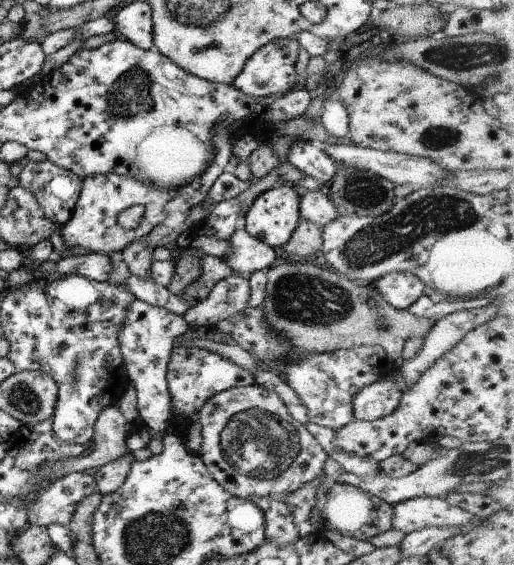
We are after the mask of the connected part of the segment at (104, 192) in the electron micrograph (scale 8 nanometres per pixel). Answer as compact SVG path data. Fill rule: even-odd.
M228 127L216 129L212 145L214 146L214 157L208 167L201 175L196 177L189 184L178 189L158 191L153 189L148 181L135 181L131 175L116 175L107 173L103 177L89 175L82 179L78 199L72 208L68 220L63 223L60 229L60 237L67 248L81 248L90 253L107 254L111 251L123 250L131 241L136 241L139 237L145 237L149 231L157 224L162 224L163 219L168 214L180 212L187 216L188 211L193 206L201 206L209 187L215 178L223 172L227 160L233 154L230 140L231 131ZM141 204L144 212L138 226L133 229L124 229L117 223L117 214L129 206Z

